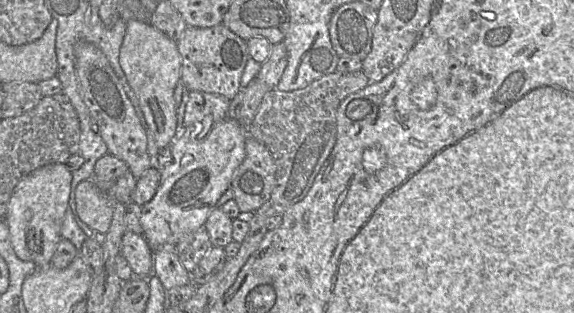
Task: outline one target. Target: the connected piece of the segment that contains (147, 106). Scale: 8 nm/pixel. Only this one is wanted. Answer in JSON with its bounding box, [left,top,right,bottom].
[119,20,182,150]

